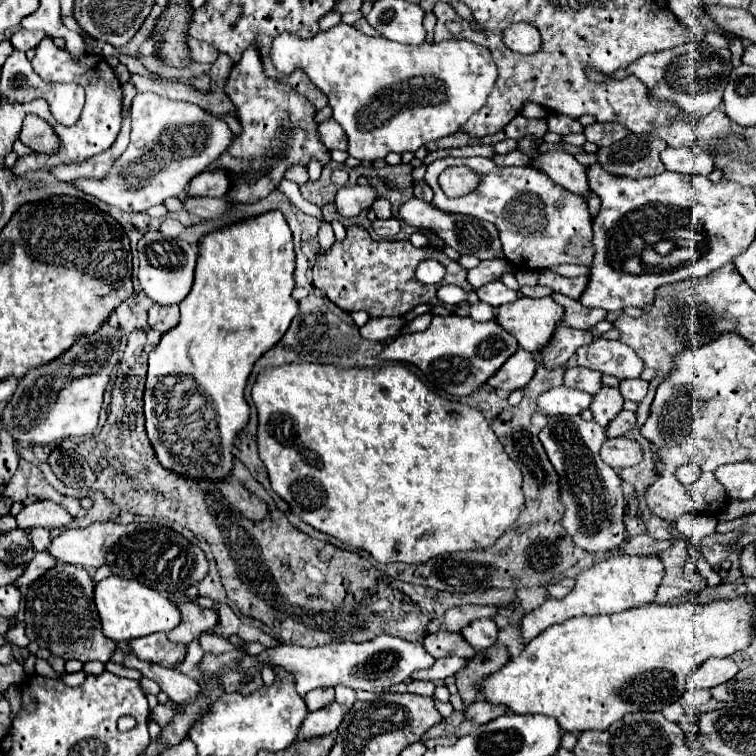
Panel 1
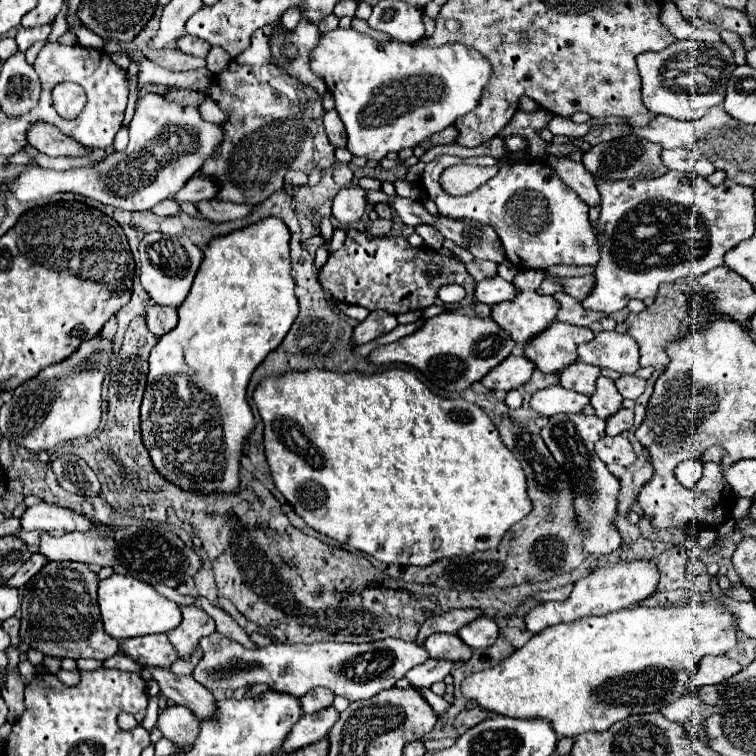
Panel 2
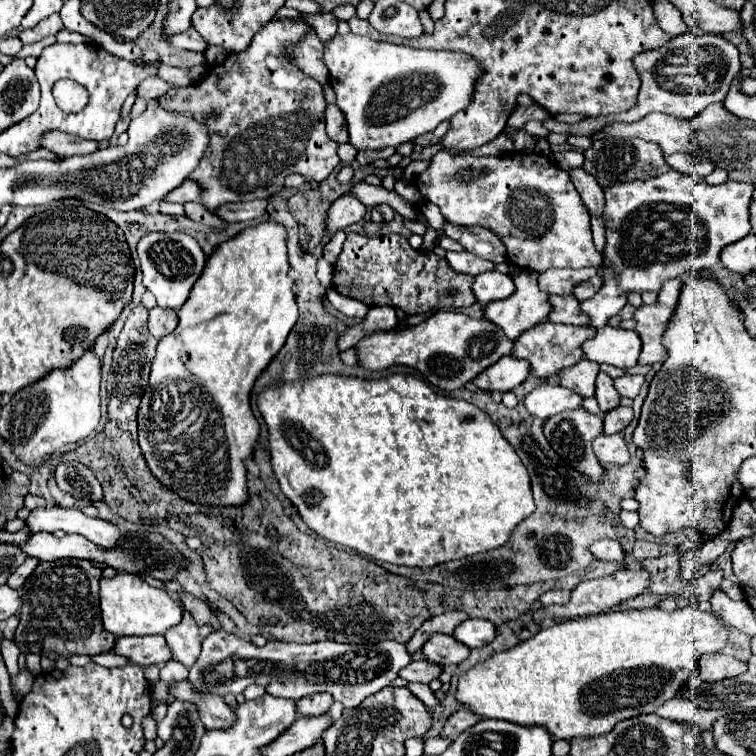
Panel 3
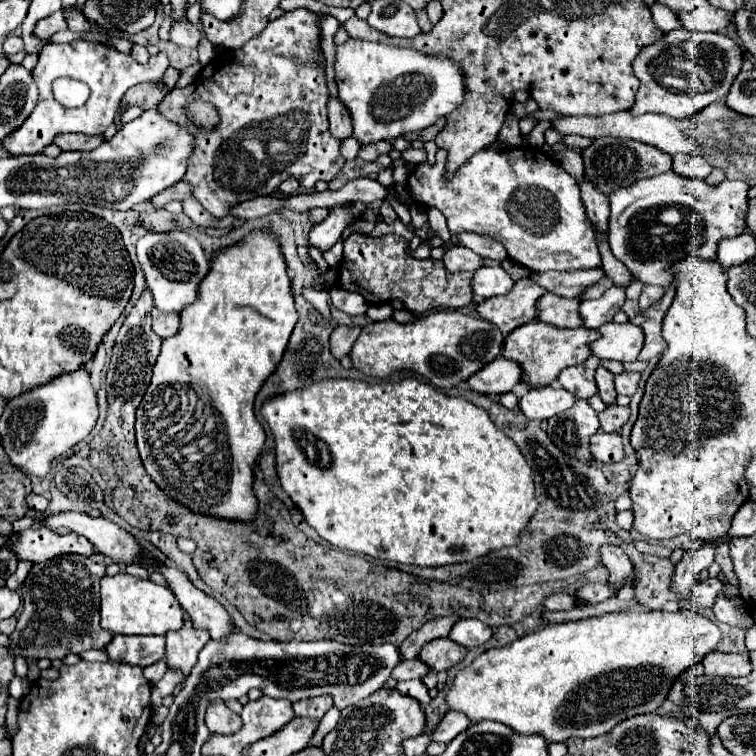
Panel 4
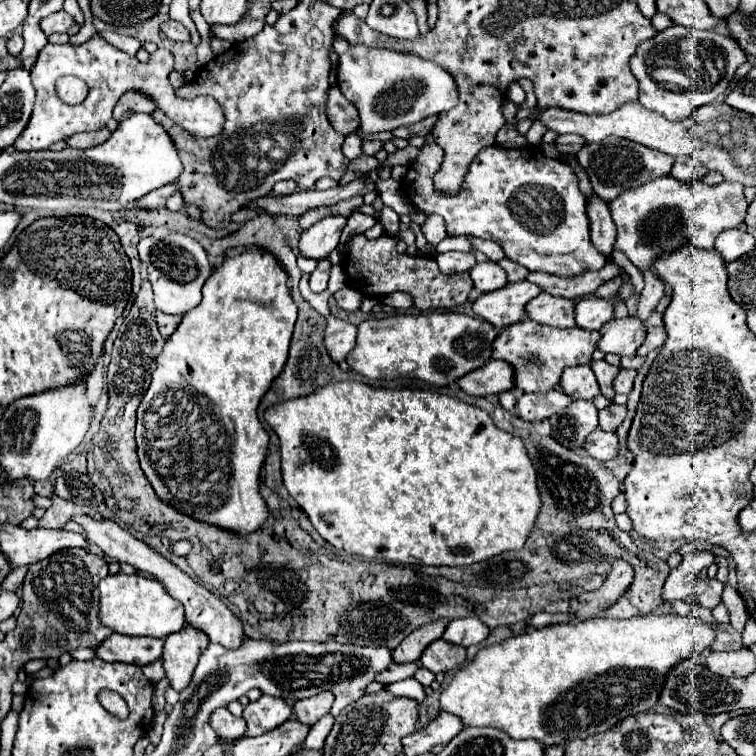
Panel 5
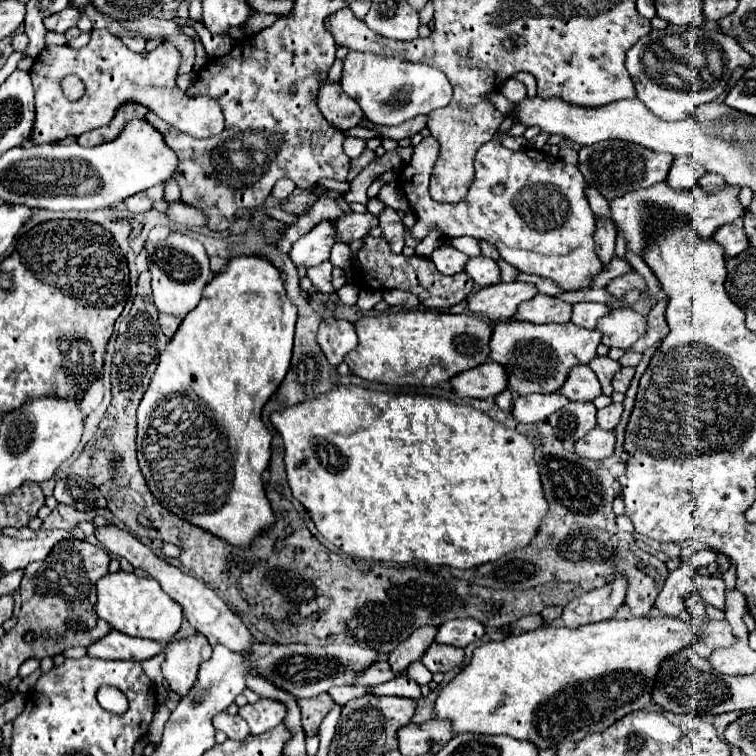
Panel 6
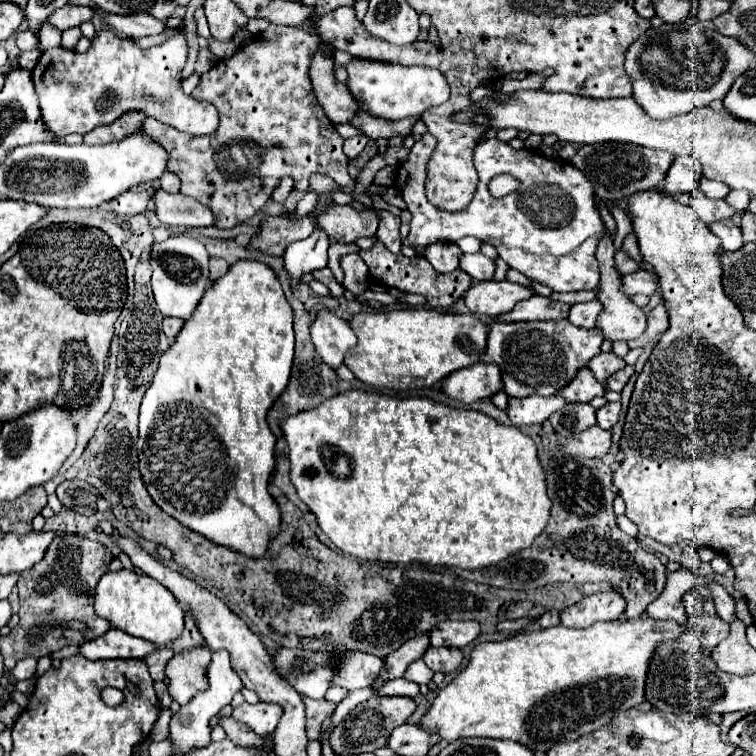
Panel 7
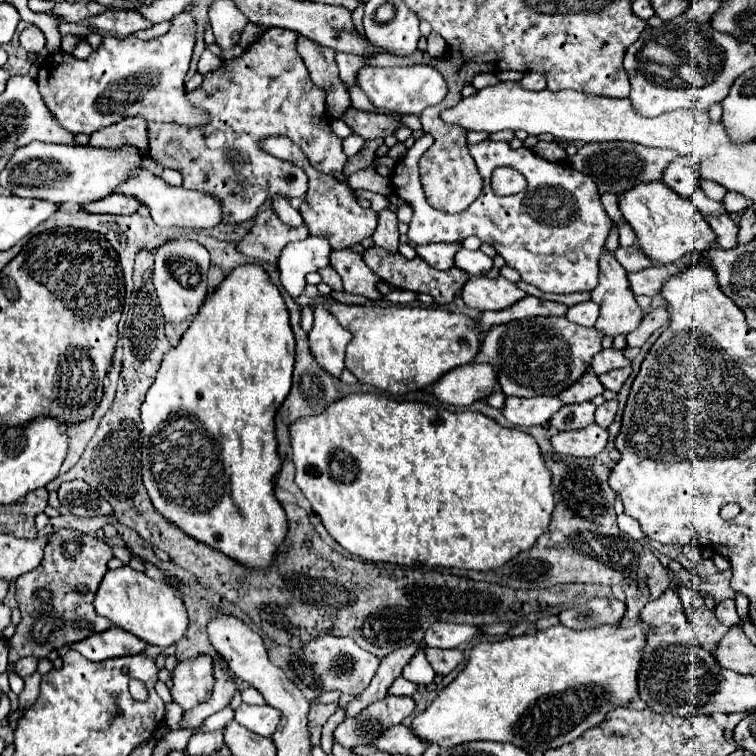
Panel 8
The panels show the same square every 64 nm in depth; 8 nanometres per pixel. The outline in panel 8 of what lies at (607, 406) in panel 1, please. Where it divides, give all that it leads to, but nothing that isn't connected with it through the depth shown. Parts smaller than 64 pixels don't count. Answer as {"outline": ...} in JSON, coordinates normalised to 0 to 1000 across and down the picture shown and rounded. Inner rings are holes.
{"outline":[[[815,460],[796,463],[783,474],[783,489],[786,489],[788,497],[796,497],[796,495],[815,489],[815,487],[825,487],[828,481],[833,481],[833,476],[828,476],[825,468]]]}

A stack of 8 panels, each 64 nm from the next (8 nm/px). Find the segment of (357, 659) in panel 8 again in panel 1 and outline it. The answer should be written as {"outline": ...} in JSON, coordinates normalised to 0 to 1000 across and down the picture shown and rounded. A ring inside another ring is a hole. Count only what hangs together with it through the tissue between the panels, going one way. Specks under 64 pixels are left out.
{"outline":[[[593,868],[593,870],[579,870],[569,886],[561,889],[548,889],[548,899],[587,899],[593,894],[601,894],[606,886],[611,886],[619,878],[619,873],[611,873],[606,868]]]}

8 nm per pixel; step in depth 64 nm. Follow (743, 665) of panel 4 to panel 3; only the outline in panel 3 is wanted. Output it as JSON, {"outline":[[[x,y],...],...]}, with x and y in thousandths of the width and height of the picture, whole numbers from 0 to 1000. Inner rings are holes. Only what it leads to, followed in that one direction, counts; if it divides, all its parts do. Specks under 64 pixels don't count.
{"outline":[[[937,865],[926,870],[926,897],[929,902],[950,902],[987,889],[987,878],[971,868]]]}

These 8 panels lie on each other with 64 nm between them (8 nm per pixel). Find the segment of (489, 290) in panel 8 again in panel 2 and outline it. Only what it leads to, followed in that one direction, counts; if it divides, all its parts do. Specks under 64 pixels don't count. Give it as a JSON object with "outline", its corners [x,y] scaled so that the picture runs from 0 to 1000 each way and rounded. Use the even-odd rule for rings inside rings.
{"outline":[[[687,357],[680,368],[680,377],[687,381],[683,394],[675,399],[664,399],[664,402],[651,405],[651,423],[661,434],[667,434],[685,458],[698,455],[698,450],[704,450],[704,444],[712,444],[714,439],[720,439],[720,434],[725,434],[725,429],[730,429],[735,423],[735,413],[741,410],[741,405],[735,402],[735,397],[730,392],[712,389],[710,384],[718,369],[718,358]]]}

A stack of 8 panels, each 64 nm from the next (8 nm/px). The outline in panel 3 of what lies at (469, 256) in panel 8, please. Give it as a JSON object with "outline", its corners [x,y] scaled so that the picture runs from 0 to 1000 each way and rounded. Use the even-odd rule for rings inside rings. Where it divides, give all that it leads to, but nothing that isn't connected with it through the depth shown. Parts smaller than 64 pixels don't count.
{"outline":[[[651,357],[651,360],[640,360],[640,362],[630,365],[624,384],[630,389],[630,397],[638,405],[643,405],[643,402],[648,402],[653,397],[667,397],[667,394],[677,392],[680,373],[677,373],[675,365]]]}

